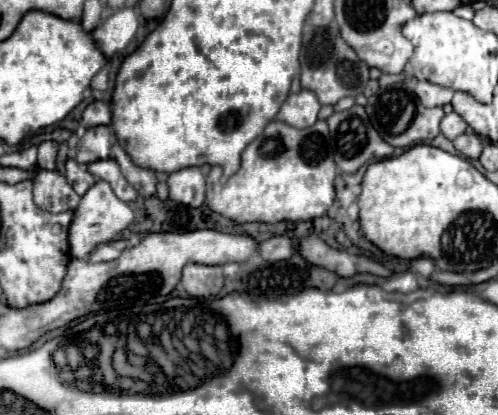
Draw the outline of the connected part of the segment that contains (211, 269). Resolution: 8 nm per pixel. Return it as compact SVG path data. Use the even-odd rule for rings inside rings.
M188 264L182 274L182 286L190 296L196 296L196 298L216 296L224 286L222 266Z

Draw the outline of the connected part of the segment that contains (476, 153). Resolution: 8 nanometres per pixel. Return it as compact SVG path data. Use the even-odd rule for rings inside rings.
M466 132L466 134L462 134L462 136L458 136L458 138L454 140L454 148L456 148L460 154L464 154L466 158L474 160L474 158L480 158L482 142L480 142L480 138L478 138L474 132Z

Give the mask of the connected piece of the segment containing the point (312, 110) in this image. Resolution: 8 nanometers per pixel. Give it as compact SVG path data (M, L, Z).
M302 90L298 94L290 94L288 100L282 104L276 120L286 122L294 128L308 128L316 122L320 110L320 102L314 92Z

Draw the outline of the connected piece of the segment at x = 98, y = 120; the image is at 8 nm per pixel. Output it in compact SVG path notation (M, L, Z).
M96 100L92 104L88 104L88 108L84 110L82 114L82 120L80 120L80 134L92 126L100 126L100 124L110 124L112 122L112 106L108 102L102 102L102 100Z

